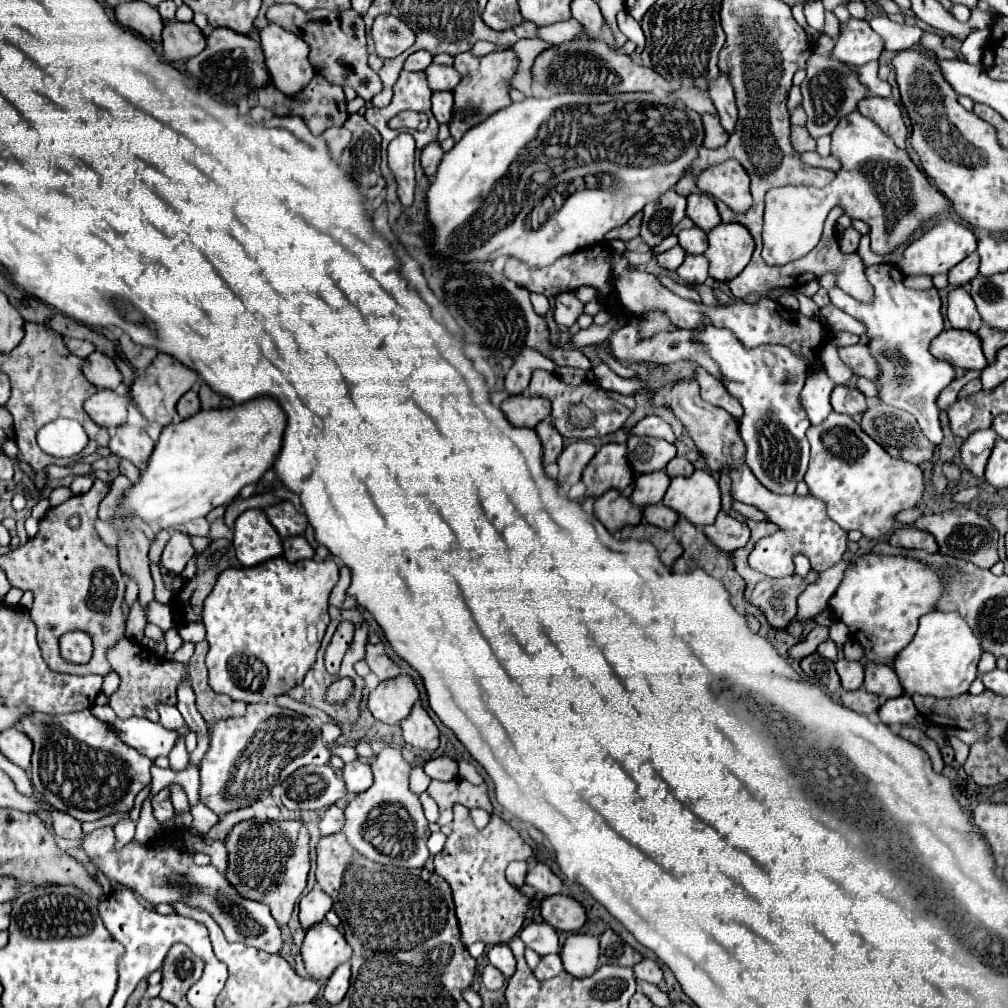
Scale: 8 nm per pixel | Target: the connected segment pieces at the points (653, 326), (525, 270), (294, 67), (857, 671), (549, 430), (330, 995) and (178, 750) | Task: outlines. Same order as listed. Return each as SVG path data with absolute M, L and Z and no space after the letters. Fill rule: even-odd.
M650 311L642 317L642 335L644 337L652 337L658 331L672 331L672 329L676 329L676 327L660 311Z
M600 243L594 247L588 247L584 251L576 251L572 255L564 255L560 257L554 265L550 267L542 267L542 269L534 269L528 267L524 263L520 263L518 259L510 257L506 261L506 271L504 275L508 279L512 279L516 285L526 287L532 293L542 293L546 297L556 297L558 293L566 291L566 289L576 289L576 287L584 287L584 285L592 285L598 287L598 301L612 311L618 311L618 299L616 299L616 291L614 291L614 279L612 279L612 271L610 271L610 263L606 261L606 257L610 255L610 245L608 243ZM604 245L604 247L602 247Z
M276 23L260 29L260 37L274 87L284 95L300 93L300 89L304 89L316 75L308 61L308 45Z
M840 659L836 663L836 671L838 671L842 687L846 691L856 691L856 689L862 687L862 683L864 683L864 667L858 661Z
M544 419L540 425L534 427L540 443L542 443L542 461L544 465L552 463L558 459L562 453L562 435L552 427L550 419Z
M342 963L328 979L324 989L324 999L332 1005L340 1003L348 991L348 985L350 985L350 963Z
M184 727L184 729L178 729L180 731L180 741L176 743L176 747L172 749L172 753L168 755L168 759L170 759L170 769L172 771L182 771L182 769L186 769L186 765L188 765L188 751L186 751L186 747L184 747L184 737L188 735L188 727Z

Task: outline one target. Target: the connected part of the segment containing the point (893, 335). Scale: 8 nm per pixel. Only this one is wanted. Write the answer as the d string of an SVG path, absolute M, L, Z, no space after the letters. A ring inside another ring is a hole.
M896 265L868 267L868 281L874 285L876 291L876 299L872 303L854 301L838 287L830 291L830 299L832 303L842 303L842 309L858 309L858 319L866 325L870 337L868 349L880 365L880 379L876 379L880 401L912 413L918 419L924 435L934 445L940 445L944 435L940 427L940 409L936 405L936 399L956 379L956 371L950 363L936 359L928 351L930 341L944 331L944 319L940 313L942 301L938 289L908 289L904 285L904 273Z

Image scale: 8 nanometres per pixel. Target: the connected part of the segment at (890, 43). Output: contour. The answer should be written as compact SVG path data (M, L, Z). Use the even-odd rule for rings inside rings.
M874 17L870 27L884 39L884 45L888 51L910 49L912 45L916 45L920 41L920 37L924 33L918 25L912 25L912 23L898 25L898 23L890 21L888 17Z

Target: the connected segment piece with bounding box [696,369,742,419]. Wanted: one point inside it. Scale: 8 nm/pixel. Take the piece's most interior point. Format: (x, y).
(712, 391)

